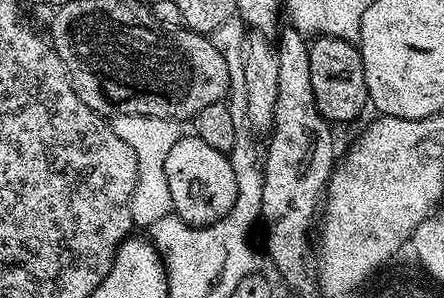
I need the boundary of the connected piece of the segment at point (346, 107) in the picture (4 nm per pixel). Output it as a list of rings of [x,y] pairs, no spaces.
[[[322,38],[310,46],[309,64],[311,65],[311,89],[315,93],[317,108],[321,116],[328,119],[330,124],[349,123],[364,107],[367,107],[369,103],[369,90],[365,84],[363,57],[356,42],[347,39]]]

